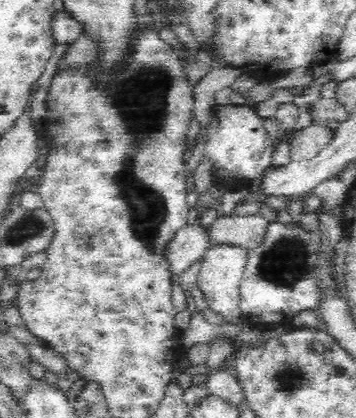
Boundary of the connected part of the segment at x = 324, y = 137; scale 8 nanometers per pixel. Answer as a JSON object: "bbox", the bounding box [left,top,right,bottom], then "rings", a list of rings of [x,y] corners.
{"bbox":[290,123,334,161],"rings":[[[312,123],[296,131],[290,141],[290,156],[294,161],[310,160],[316,157],[332,141],[334,131],[326,124]]]}

